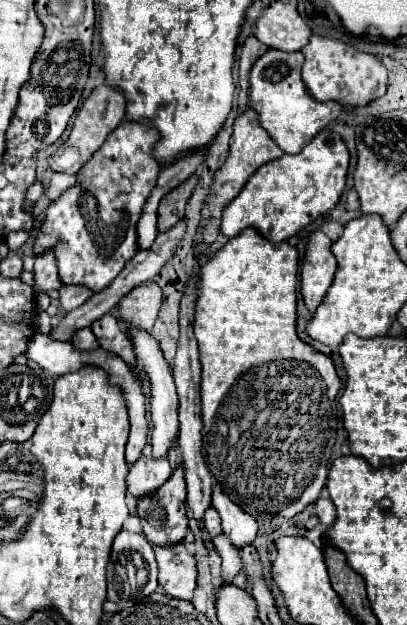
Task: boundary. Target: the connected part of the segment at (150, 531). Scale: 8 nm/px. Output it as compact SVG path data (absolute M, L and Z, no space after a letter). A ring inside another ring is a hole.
M182 463L172 471L170 479L158 489L162 495L162 503L166 509L166 523L164 527L152 527L144 519L144 535L154 545L172 545L184 539L188 529L186 519L186 483L184 483L184 471Z

